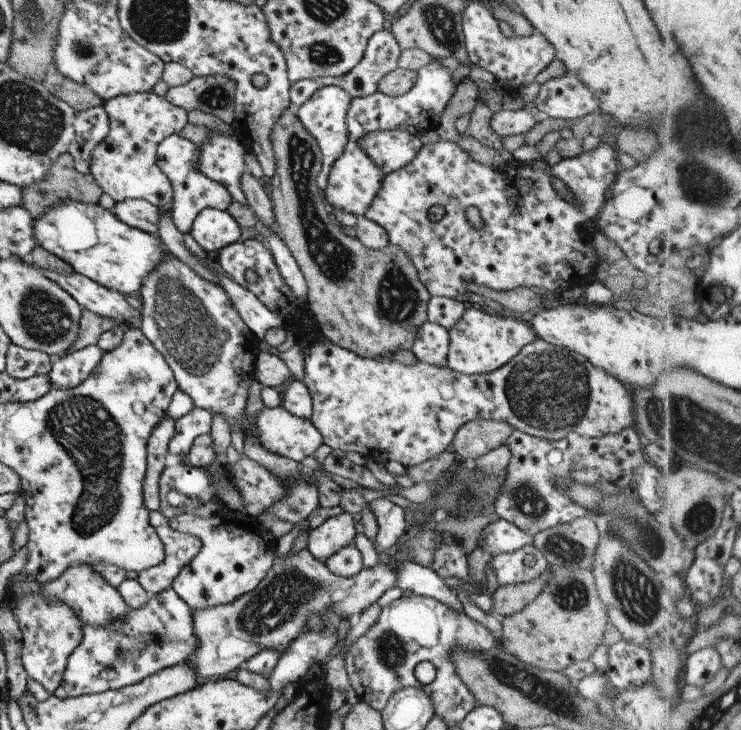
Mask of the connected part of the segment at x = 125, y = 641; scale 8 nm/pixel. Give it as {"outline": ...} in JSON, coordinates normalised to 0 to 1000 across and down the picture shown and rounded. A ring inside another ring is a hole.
{"outline":[[[229,804],[202,818],[194,833],[174,833],[166,848],[147,859],[112,858],[112,878],[93,899],[85,934],[73,951],[90,958],[163,944],[221,914],[254,905],[269,889],[269,874],[260,862],[260,838]]]}

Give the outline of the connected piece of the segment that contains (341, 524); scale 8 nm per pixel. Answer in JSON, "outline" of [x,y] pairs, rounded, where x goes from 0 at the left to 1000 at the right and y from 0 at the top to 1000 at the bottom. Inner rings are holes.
{"outline":[[[463,700],[420,725],[414,741],[418,759],[426,767],[440,771],[459,752],[475,747],[482,732],[478,714],[472,703]]]}

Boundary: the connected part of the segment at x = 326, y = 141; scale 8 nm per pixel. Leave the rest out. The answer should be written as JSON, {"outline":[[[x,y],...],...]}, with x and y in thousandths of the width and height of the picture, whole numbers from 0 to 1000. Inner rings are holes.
{"outline":[[[443,116],[428,123],[399,151],[405,167],[417,182],[421,181],[421,184],[424,184],[424,189],[428,192],[433,210],[436,211],[436,223],[428,241],[428,253],[433,262],[436,262],[441,253],[441,244],[448,225],[451,225],[453,218],[462,214],[464,208],[464,201],[471,188],[468,184],[467,160],[475,136],[476,134],[459,119]]]}

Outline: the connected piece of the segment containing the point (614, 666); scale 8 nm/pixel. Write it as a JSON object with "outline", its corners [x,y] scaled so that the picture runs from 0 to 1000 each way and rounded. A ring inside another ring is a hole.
{"outline":[[[839,874],[821,893],[818,926],[829,942],[862,941],[880,930],[879,893],[872,886]]]}

